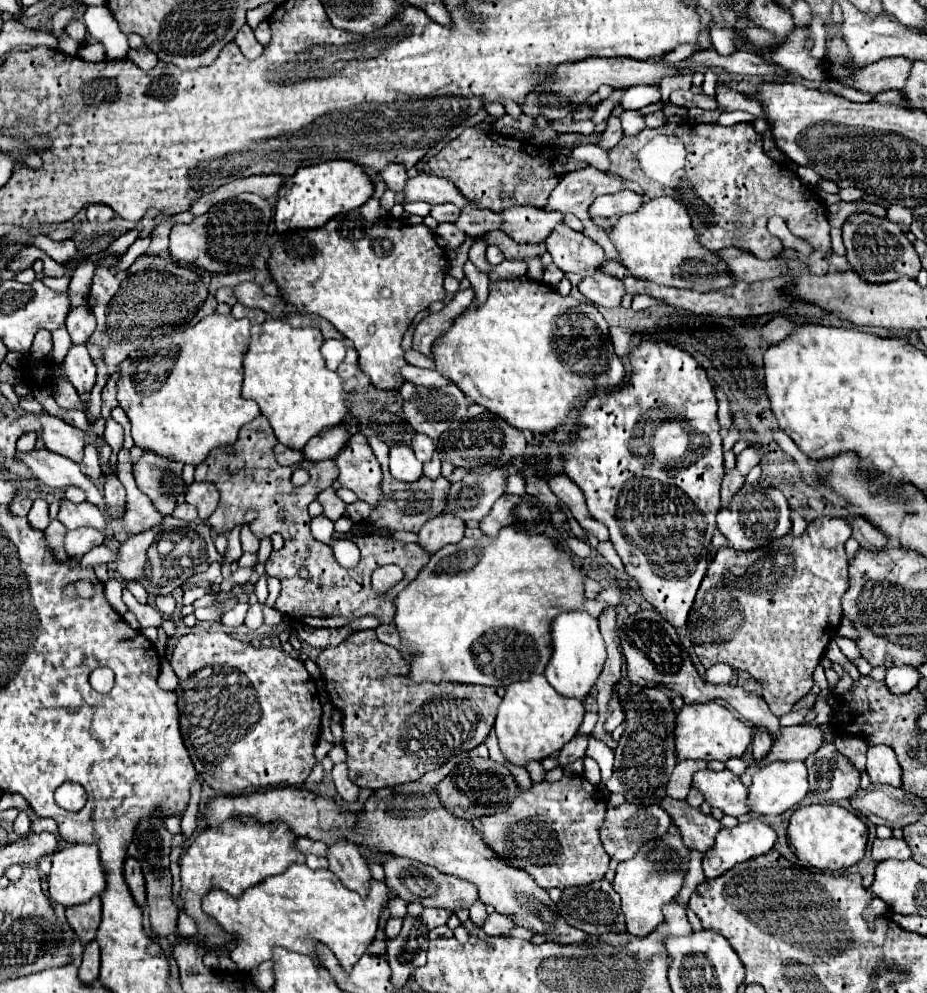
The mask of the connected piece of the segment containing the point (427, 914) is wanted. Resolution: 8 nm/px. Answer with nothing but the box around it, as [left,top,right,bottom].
[421,908,451,930]

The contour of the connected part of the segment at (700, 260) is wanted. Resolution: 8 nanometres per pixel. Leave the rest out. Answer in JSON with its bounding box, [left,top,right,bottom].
[609,196,737,292]

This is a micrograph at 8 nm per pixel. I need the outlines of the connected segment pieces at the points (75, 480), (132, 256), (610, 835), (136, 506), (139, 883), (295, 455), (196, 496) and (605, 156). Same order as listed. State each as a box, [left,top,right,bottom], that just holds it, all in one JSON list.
[[15,448,107,514],[121,236,151,268],[599,802,671,862],[119,448,163,534],[125,856,145,906],[275,444,305,466],[185,482,219,516],[573,144,611,172]]

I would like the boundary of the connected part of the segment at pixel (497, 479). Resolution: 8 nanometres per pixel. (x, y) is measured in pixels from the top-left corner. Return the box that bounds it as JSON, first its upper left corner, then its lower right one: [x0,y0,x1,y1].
[445,468,507,522]

